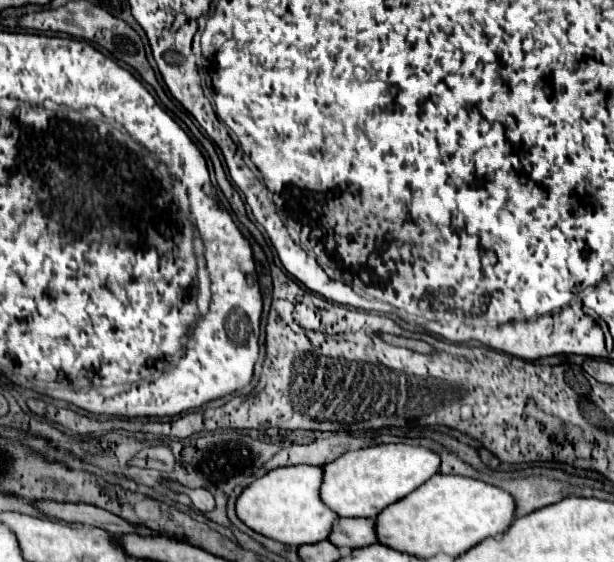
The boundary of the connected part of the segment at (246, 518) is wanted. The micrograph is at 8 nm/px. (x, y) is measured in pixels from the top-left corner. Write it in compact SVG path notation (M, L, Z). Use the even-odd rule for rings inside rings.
M308 464L270 470L266 476L244 488L236 502L238 518L258 534L264 534L282 544L302 546L326 540L338 516L320 500L320 484L324 480L322 472L324 470L320 466Z

